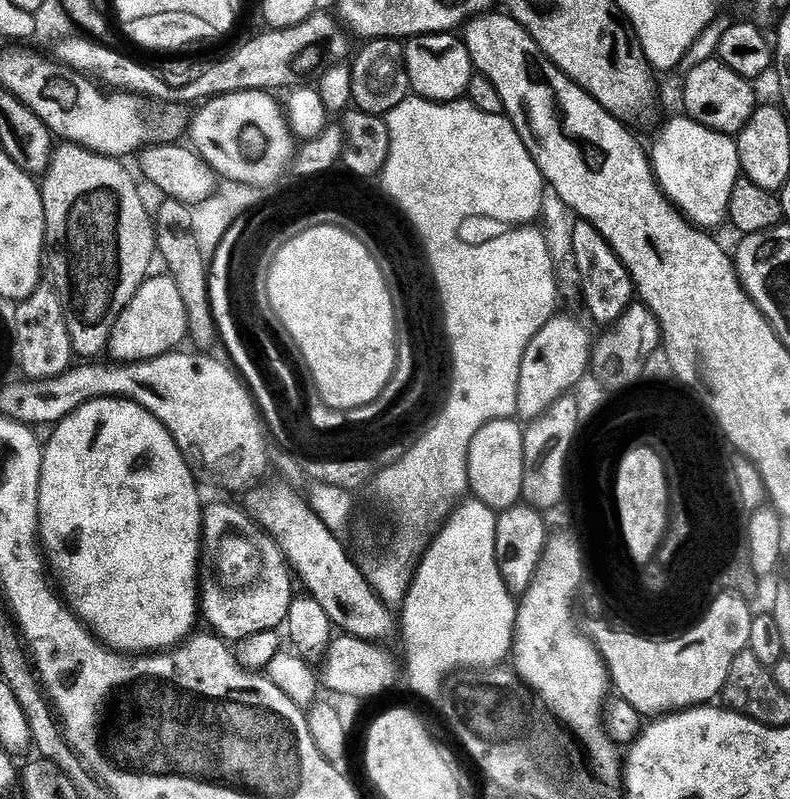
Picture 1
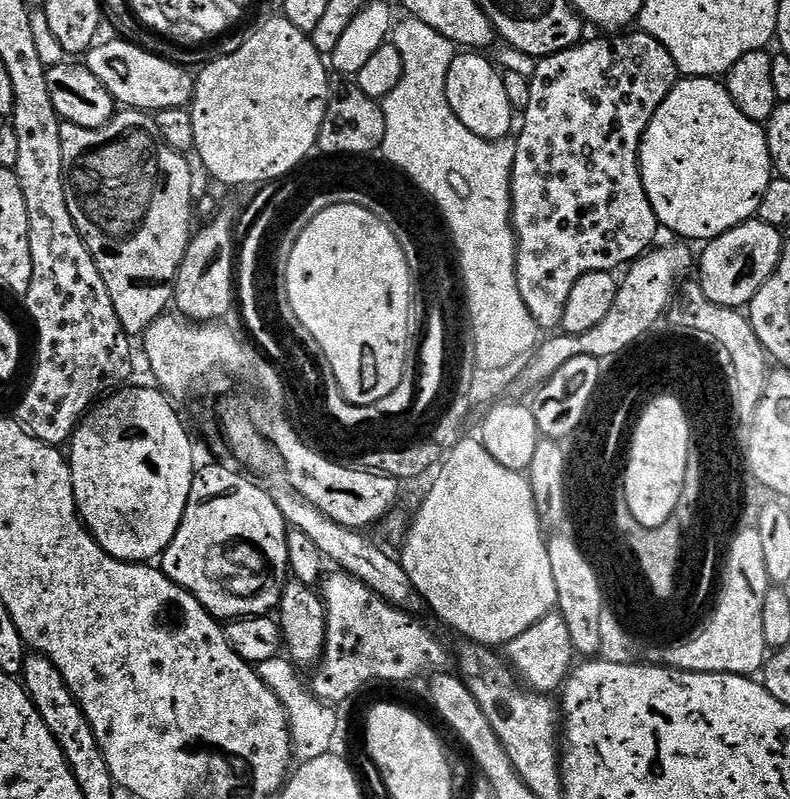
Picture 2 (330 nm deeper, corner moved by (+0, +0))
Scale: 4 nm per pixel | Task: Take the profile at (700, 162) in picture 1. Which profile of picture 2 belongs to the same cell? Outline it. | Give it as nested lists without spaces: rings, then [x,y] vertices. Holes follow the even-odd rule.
[[[684,78],[672,87],[644,132],[640,173],[657,221],[688,242],[715,240],[726,230],[753,219],[760,211],[766,186],[774,178],[767,131],[738,110],[727,87],[716,78]]]

